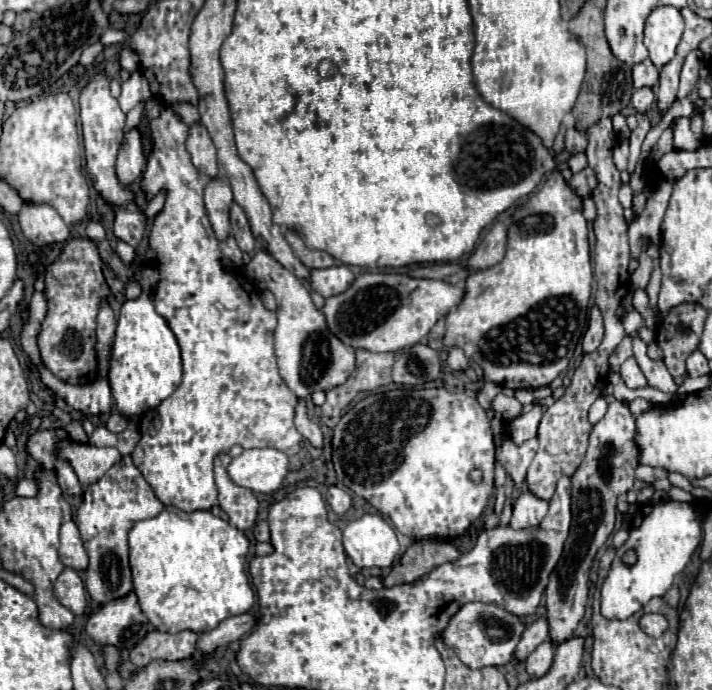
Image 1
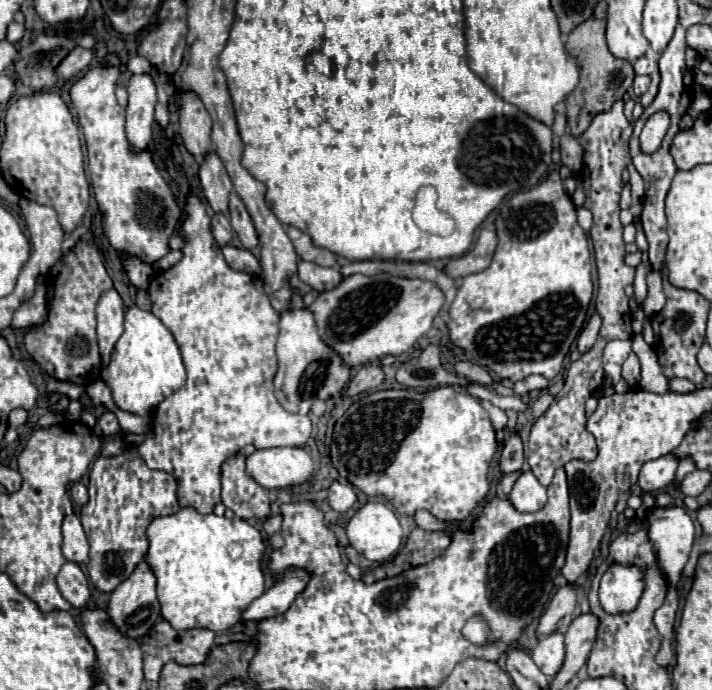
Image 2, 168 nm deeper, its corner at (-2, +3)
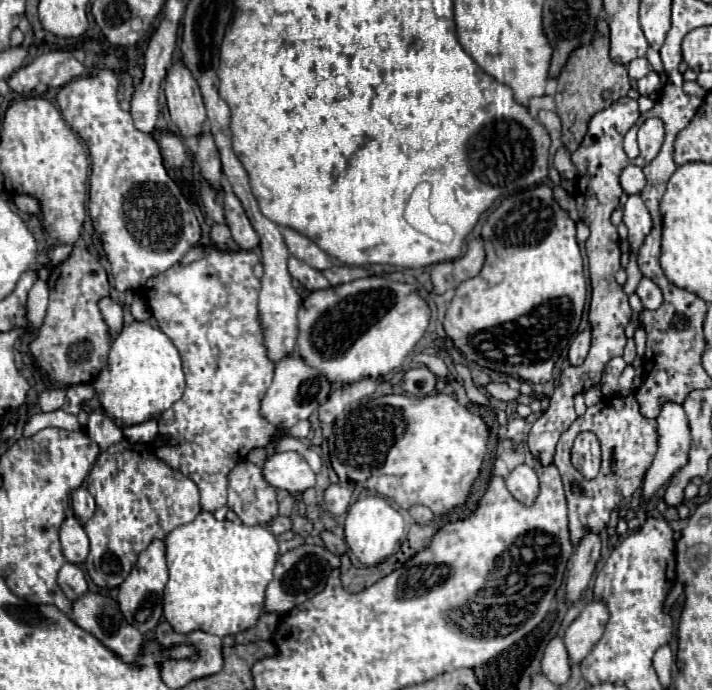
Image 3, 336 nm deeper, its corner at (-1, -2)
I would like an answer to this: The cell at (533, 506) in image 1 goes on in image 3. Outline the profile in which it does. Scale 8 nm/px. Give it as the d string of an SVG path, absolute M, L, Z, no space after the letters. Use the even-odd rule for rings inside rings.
M527 464L517 466L509 474L505 484L507 484L507 490L513 494L513 498L525 506L531 506L535 502L535 498L539 496L539 478L537 478L535 470Z

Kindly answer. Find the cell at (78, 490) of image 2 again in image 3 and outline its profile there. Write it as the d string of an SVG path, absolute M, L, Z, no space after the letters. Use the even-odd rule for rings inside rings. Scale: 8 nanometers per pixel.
M77 488L77 490L71 494L71 504L73 504L75 516L77 516L81 522L89 520L96 508L94 498L85 490L85 488Z

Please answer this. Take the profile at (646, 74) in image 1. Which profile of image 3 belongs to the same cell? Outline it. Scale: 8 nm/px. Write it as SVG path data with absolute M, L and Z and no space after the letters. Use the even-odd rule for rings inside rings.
M637 58L627 66L627 70L629 70L631 80L639 80L651 72L651 64L647 62L647 58Z

